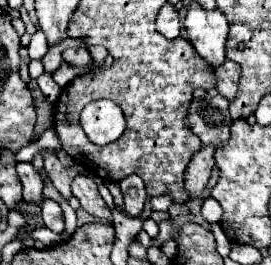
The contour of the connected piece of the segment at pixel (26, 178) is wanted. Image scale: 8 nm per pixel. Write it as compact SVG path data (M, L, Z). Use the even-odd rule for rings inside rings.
M17 164L17 174L23 184L23 200L33 202L37 206L43 204L43 180L39 172L31 164Z

